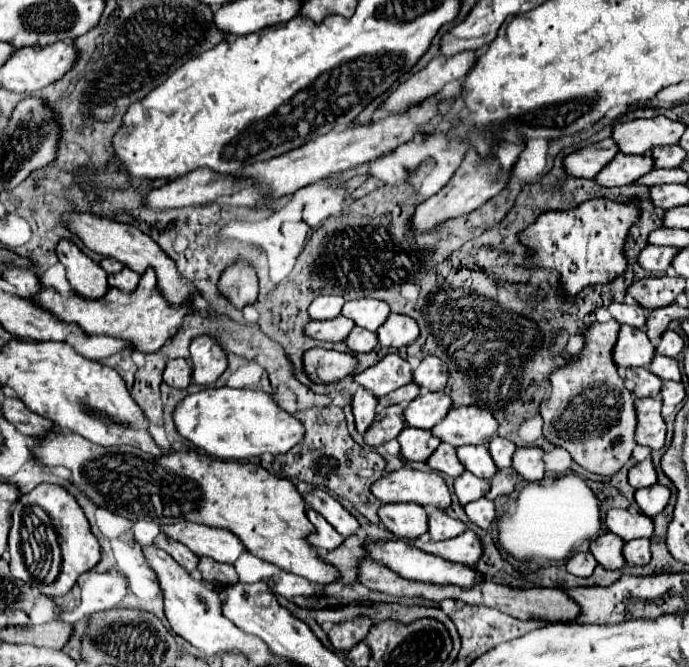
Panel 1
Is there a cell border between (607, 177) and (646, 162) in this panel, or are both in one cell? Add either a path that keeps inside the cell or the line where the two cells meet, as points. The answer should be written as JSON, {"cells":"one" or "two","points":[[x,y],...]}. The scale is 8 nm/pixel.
{"cells":"one","points":[[627,169]]}

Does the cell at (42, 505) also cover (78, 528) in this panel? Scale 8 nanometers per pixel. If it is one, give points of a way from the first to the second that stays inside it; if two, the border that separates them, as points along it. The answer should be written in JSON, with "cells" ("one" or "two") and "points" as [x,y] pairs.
{"cells":"one","points":[[61,515]]}

